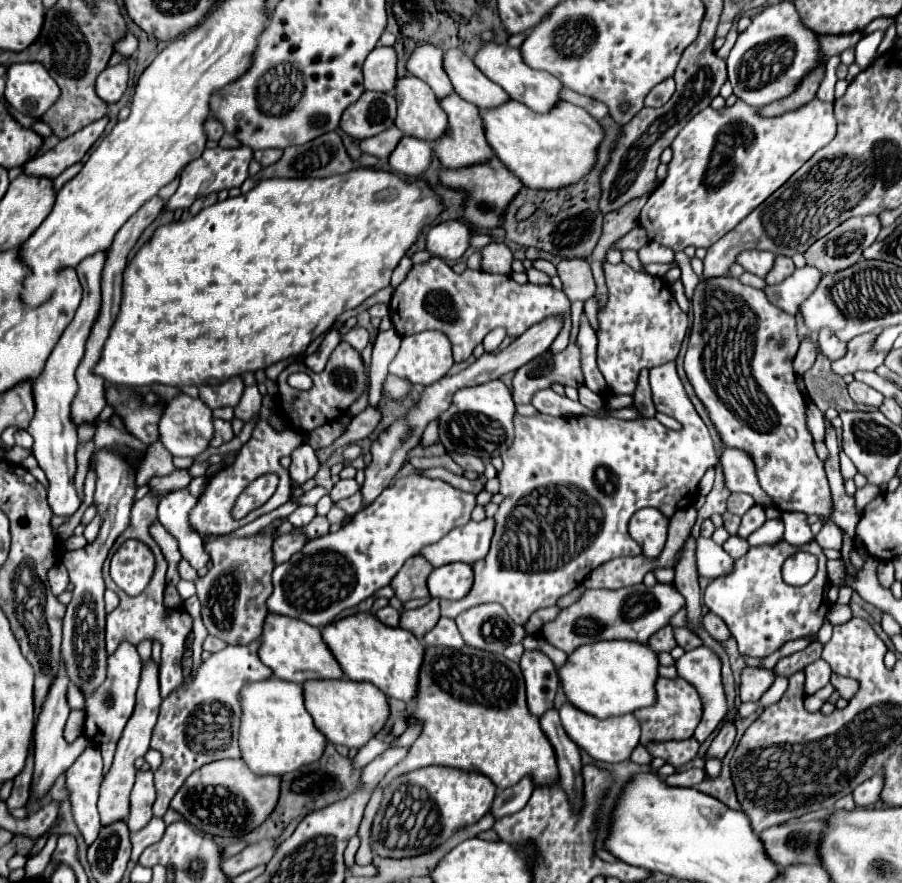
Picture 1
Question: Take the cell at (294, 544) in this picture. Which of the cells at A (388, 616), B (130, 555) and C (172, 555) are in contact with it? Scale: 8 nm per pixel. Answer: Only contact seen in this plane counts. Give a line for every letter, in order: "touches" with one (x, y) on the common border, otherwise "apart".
A: apart
B: apart
C: apart

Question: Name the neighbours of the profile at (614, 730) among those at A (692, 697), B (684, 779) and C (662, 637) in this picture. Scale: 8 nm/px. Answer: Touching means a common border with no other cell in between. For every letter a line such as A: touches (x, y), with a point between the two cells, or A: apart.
A: touches (640, 726)
B: apart
C: apart

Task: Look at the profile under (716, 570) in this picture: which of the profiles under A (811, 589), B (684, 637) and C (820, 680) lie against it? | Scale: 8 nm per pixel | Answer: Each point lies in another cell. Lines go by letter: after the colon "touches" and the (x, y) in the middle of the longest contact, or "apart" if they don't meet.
A: touches (725, 573)
B: apart
C: apart

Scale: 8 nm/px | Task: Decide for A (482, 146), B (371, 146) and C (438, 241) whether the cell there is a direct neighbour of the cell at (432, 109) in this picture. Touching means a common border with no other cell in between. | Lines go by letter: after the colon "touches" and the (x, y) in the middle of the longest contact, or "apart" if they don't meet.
A: touches (447, 122)
B: touches (399, 130)
C: apart

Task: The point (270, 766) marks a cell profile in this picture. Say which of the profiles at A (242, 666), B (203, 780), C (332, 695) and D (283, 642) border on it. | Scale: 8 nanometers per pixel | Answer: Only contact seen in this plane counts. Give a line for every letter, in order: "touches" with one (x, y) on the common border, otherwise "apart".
A: touches (241, 710)
B: touches (257, 774)
C: touches (311, 716)
D: touches (287, 680)

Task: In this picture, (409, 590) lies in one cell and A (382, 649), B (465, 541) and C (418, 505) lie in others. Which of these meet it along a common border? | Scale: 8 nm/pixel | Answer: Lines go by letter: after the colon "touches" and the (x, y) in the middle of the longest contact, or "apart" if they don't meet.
A: apart
B: touches (427, 560)
C: touches (401, 567)

